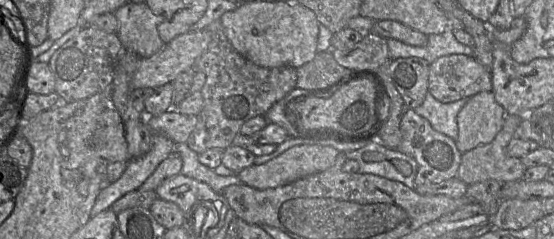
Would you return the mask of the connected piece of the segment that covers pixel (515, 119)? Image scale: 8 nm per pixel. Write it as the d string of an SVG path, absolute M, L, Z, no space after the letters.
M506 114L502 129L492 142L477 146L462 154L457 177L468 186L485 180L498 180L503 183L515 182L523 179L526 167L521 158L512 157L507 153L509 142L515 137L516 130L522 117Z

